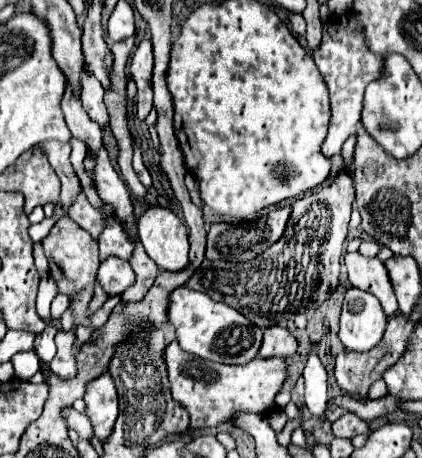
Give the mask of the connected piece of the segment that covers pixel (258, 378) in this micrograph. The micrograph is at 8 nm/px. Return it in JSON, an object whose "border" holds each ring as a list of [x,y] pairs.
{"border":[[[176,340],[166,344],[166,370],[174,402],[184,404],[190,414],[190,430],[214,428],[240,410],[266,414],[276,406],[274,396],[286,378],[286,364],[282,358],[254,358],[242,366],[210,362],[206,368],[206,360],[184,352]]]}

